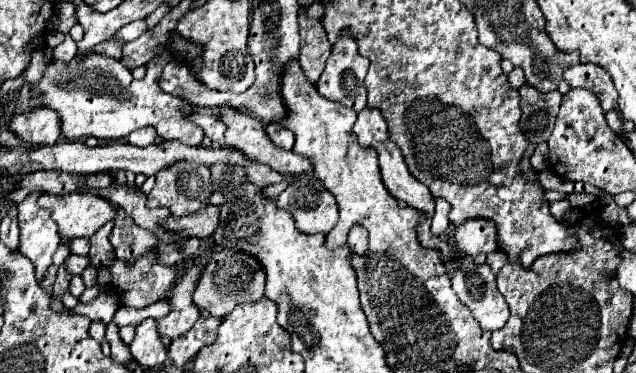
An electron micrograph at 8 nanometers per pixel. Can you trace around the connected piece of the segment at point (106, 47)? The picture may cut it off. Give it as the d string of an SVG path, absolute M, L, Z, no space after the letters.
M113 38L113 40L107 40L107 42L99 44L99 48L95 48L95 52L99 52L99 54L105 54L105 56L111 56L111 58L117 58L117 60L119 60L119 56L121 56L121 48L123 48L123 44L121 44L121 42L117 42L117 40Z

